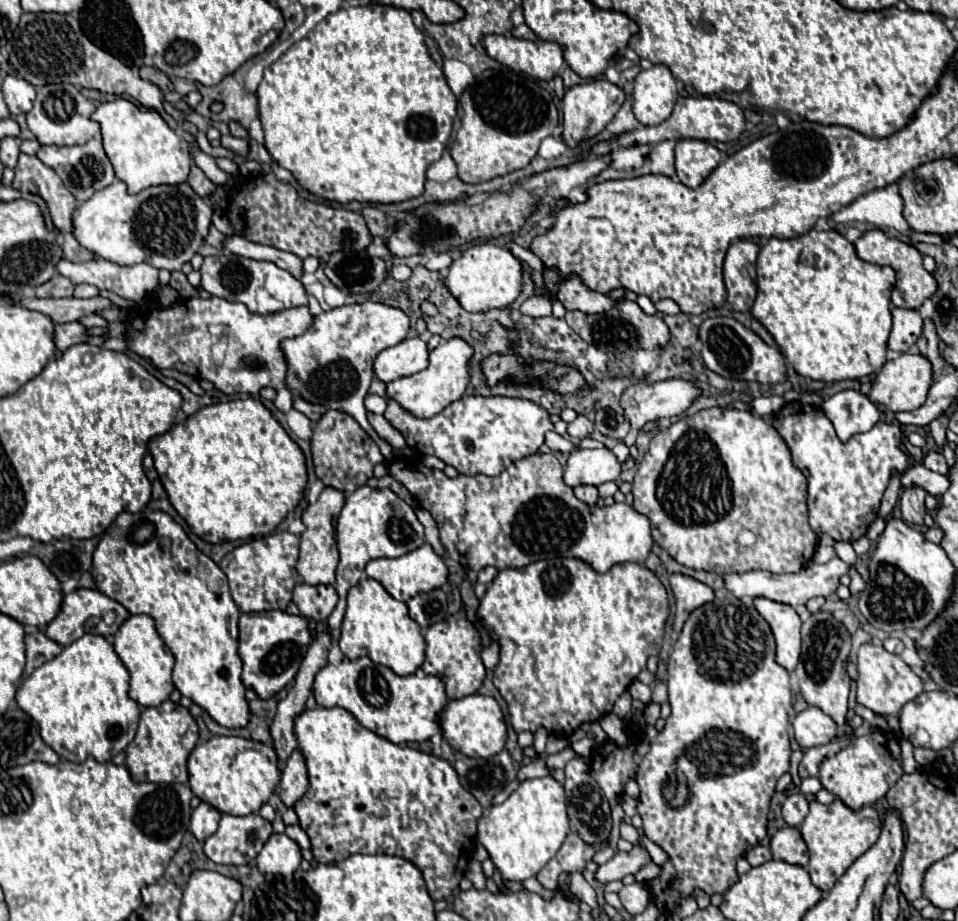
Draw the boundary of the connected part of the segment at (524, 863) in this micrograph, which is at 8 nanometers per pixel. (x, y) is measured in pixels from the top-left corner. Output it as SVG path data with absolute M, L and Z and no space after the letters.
M551 776L523 780L519 788L477 824L477 841L487 848L489 858L503 880L523 882L533 878L561 848L569 832L569 818L565 814L565 792Z

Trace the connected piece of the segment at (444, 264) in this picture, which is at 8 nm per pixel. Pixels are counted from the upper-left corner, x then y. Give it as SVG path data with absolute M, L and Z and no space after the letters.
M437 254L437 256L433 256L433 258L429 258L429 260L427 260L425 268L427 268L427 270L445 272L445 270L449 268L449 262L453 262L453 260L451 260L447 254Z

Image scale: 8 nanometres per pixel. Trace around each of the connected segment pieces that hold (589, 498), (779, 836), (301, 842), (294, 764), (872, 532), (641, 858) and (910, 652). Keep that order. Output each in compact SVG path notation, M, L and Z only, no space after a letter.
M577 486L577 488L573 488L573 492L581 502L585 502L589 506L595 506L597 500L599 500L599 494L597 494L595 486Z
M791 826L777 830L777 834L771 838L771 852L773 852L775 860L783 860L787 864L807 866L807 862L809 862L807 846L805 846L801 834L797 828L791 828Z
M299 825L286 826L285 834L287 834L289 838L293 838L302 849L311 849L309 837Z
M299 750L291 754L291 758L285 762L285 768L281 772L281 782L279 782L279 798L285 806L293 806L309 788L307 780L307 770L305 770L305 760Z
M878 516L868 528L866 533L867 538L869 538L871 542L876 543L885 526L886 521Z
M633 846L631 852L617 852L609 862L601 864L595 872L595 878L601 884L607 884L611 880L621 880L627 874L635 874L643 864L647 864L651 858L647 850Z
M905 648L900 654L901 659L916 673L924 682L929 679L929 675L923 668L923 661L915 649Z

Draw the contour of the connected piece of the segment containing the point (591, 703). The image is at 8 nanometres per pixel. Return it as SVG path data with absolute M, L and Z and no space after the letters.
M553 558L553 560L533 562L525 568L505 568L505 570L501 570L495 576L495 580L487 586L487 592L479 602L477 620L489 630L491 640L499 644L499 664L493 670L493 684L507 702L509 720L511 720L513 730L517 734L521 734L521 732L535 734L539 728L545 728L549 734L567 738L567 736L571 736L573 728L579 728L583 722L595 722L603 714L609 714L613 710L613 704L617 702L617 698L629 688L629 684L645 668L649 654L659 652L661 642L663 642L663 628L665 628L667 616L669 616L669 600L667 600L667 592L665 592L663 584L659 582L659 578L651 570L647 570L645 566L631 564L631 562L617 564L605 574L597 574L591 566L587 566L581 560L573 560L573 558Z

